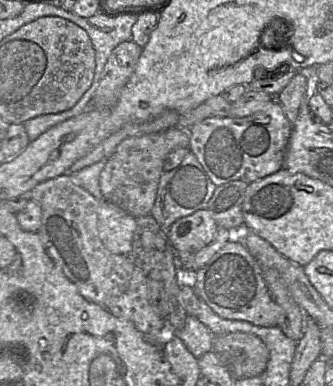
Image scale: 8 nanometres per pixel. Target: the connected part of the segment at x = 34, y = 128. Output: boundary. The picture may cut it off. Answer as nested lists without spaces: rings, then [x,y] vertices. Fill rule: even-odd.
[[[102,70],[96,73],[94,72],[94,78],[91,86],[72,108],[56,114],[40,115],[22,123],[25,127],[29,140],[33,141],[49,128],[81,114],[88,105],[89,101],[93,98],[95,91],[99,86],[101,73]]]

